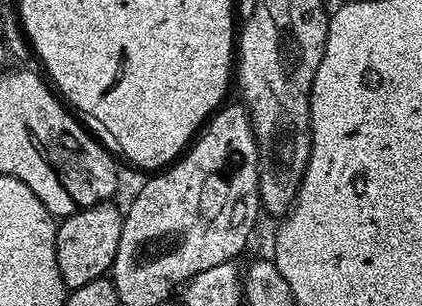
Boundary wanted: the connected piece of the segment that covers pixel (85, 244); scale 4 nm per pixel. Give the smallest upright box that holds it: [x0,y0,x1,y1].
[56,202,124,290]

